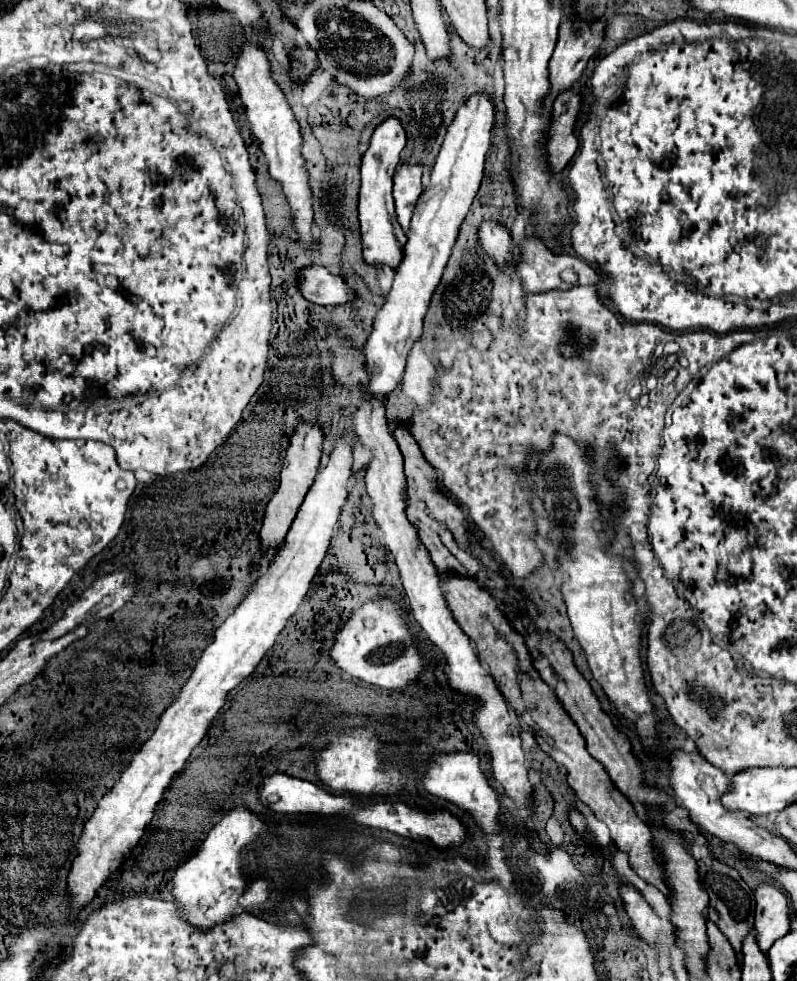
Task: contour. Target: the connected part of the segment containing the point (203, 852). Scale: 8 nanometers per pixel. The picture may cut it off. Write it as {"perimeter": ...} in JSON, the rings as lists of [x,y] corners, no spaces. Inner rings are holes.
{"perimeter":[[[235,808],[223,816],[219,824],[209,832],[199,852],[191,856],[183,866],[175,872],[175,888],[173,894],[177,902],[183,906],[183,916],[197,928],[211,928],[223,920],[229,920],[233,914],[241,912],[237,898],[245,890],[245,880],[241,876],[241,858],[239,850],[259,838],[265,822],[259,820],[245,808]]]}

